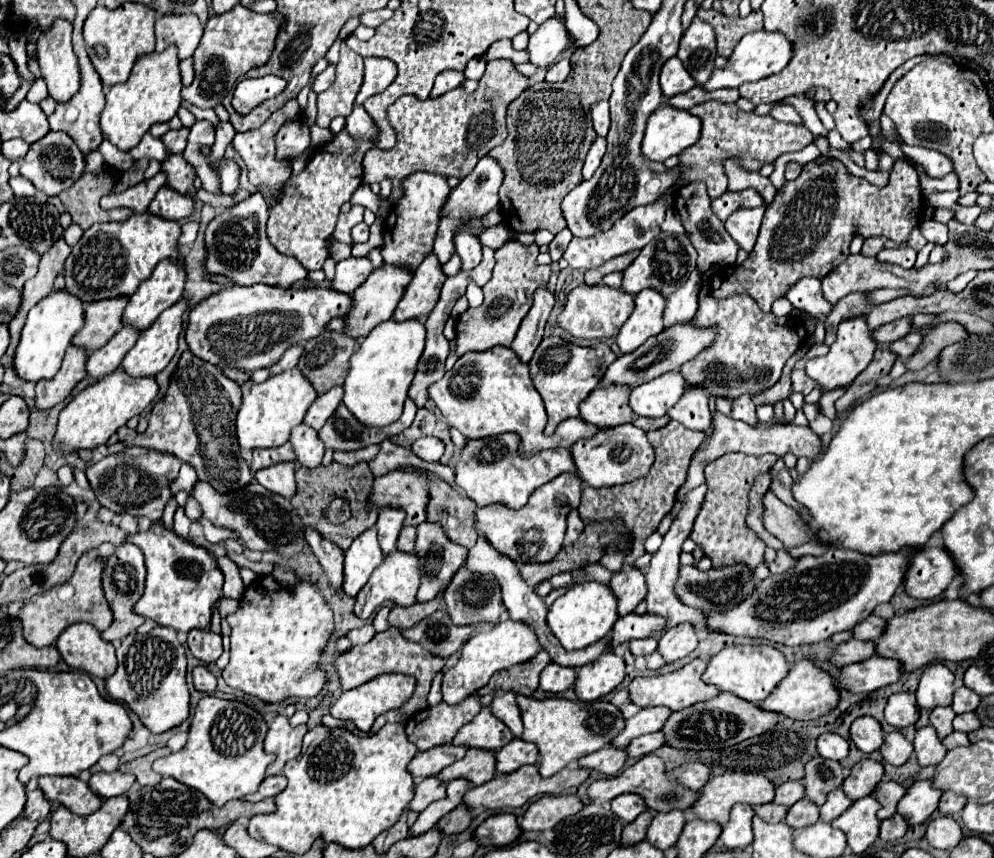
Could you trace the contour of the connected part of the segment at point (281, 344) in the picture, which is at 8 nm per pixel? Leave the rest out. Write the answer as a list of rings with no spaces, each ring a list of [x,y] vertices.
[[[268,285],[224,287],[220,293],[200,301],[188,315],[186,343],[192,355],[216,365],[216,367],[236,367],[256,371],[262,367],[272,367],[278,357],[292,345],[308,341],[324,331],[324,325],[344,315],[350,309],[350,295],[342,295],[334,289],[274,289]]]

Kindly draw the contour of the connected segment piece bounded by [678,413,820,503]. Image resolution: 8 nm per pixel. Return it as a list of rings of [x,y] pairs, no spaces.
[[[714,413],[714,433],[708,435],[706,433],[706,439],[702,443],[702,451],[694,455],[692,459],[692,465],[690,465],[690,471],[688,471],[688,477],[686,477],[686,483],[680,487],[678,491],[678,501],[684,503],[684,493],[688,489],[694,489],[696,485],[704,483],[704,467],[708,461],[712,459],[718,459],[730,451],[740,451],[740,453],[746,453],[746,455],[764,455],[764,453],[774,453],[774,455],[786,455],[787,453],[794,453],[796,457],[806,457],[808,461],[814,461],[820,453],[820,437],[816,433],[812,433],[810,427],[798,427],[798,425],[774,425],[774,427],[768,427],[768,425],[758,425],[758,429],[752,429],[752,425],[744,425],[744,421],[736,421],[736,419],[730,419],[722,413]]]

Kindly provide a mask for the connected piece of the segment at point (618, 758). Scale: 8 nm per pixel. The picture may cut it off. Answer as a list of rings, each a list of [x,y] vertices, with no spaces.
[[[604,747],[588,757],[582,757],[578,759],[578,767],[584,767],[584,769],[594,769],[594,771],[600,771],[608,777],[616,775],[622,767],[624,767],[624,761],[626,761],[626,753],[624,751],[618,751],[618,749],[612,749],[612,747]]]

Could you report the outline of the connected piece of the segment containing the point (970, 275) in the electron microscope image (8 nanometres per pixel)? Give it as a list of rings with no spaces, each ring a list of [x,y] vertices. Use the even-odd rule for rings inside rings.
[[[970,269],[970,271],[966,271],[966,273],[958,275],[956,279],[952,279],[952,281],[946,285],[946,289],[954,289],[954,291],[958,289],[958,291],[962,291],[962,289],[964,289],[964,287],[974,279],[974,277],[976,277],[976,271],[972,271],[972,269]]]

